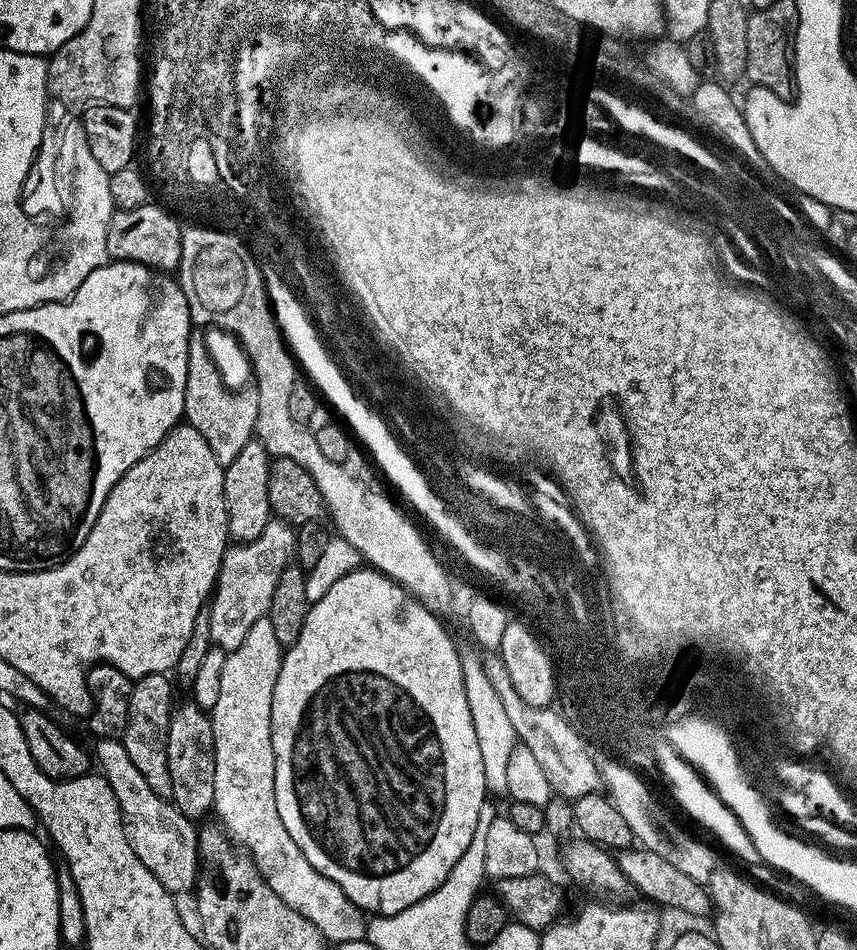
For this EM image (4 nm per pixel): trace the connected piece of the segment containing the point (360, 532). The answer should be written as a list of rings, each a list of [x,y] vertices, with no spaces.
[[[252,255],[250,258],[250,288],[238,290],[238,300],[234,306],[188,304],[188,309],[193,325],[213,324],[216,328],[225,328],[233,332],[240,339],[241,346],[248,351],[257,388],[258,418],[254,434],[268,451],[269,457],[278,460],[290,458],[290,462],[298,462],[298,466],[302,466],[302,470],[314,478],[314,484],[324,499],[327,515],[332,515],[332,524],[340,531],[337,532],[339,539],[350,542],[350,546],[354,546],[376,571],[386,576],[396,572],[398,577],[400,568],[404,568],[404,580],[408,580],[412,560],[420,560],[420,556],[416,556],[416,548],[420,548],[420,541],[425,538],[423,536],[416,540],[416,536],[412,536],[416,524],[411,519],[407,520],[382,493],[368,493],[367,486],[355,480],[345,465],[330,462],[330,458],[326,458],[318,447],[315,435],[290,418],[290,390],[294,390],[298,379],[298,364],[285,341],[281,325],[276,325],[276,316],[268,305],[268,292],[264,289],[264,276],[257,257]]]

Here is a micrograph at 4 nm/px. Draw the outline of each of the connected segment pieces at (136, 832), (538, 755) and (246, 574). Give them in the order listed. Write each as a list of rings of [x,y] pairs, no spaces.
[[[99,737],[94,758],[101,766],[107,783],[118,798],[120,812],[124,818],[127,840],[138,855],[139,861],[164,889],[179,896],[195,887],[199,877],[199,831],[193,819],[184,816],[167,797],[152,788],[151,779],[141,771],[141,765],[131,762],[124,743],[117,737]]]
[[[494,652],[485,656],[488,657],[483,657],[482,663],[490,680],[493,695],[501,700],[519,743],[530,750],[545,771],[553,793],[571,802],[578,797],[585,797],[586,794],[600,792],[604,781],[599,763],[590,754],[587,748],[589,745],[577,728],[573,727],[555,707],[530,706],[520,698],[518,690],[514,689],[514,682],[511,681],[500,656]]]
[[[279,518],[269,519],[266,530],[254,542],[229,547],[220,563],[220,573],[210,597],[210,634],[215,647],[231,650],[242,646],[254,622],[265,619],[274,598],[274,586],[293,563],[297,529]]]

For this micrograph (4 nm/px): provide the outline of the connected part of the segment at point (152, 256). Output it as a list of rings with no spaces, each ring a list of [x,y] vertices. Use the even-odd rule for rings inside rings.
[[[149,202],[137,208],[121,208],[113,211],[110,226],[106,230],[108,255],[112,260],[129,260],[168,274],[180,266],[181,231],[182,224],[174,218],[168,219],[159,203]]]

